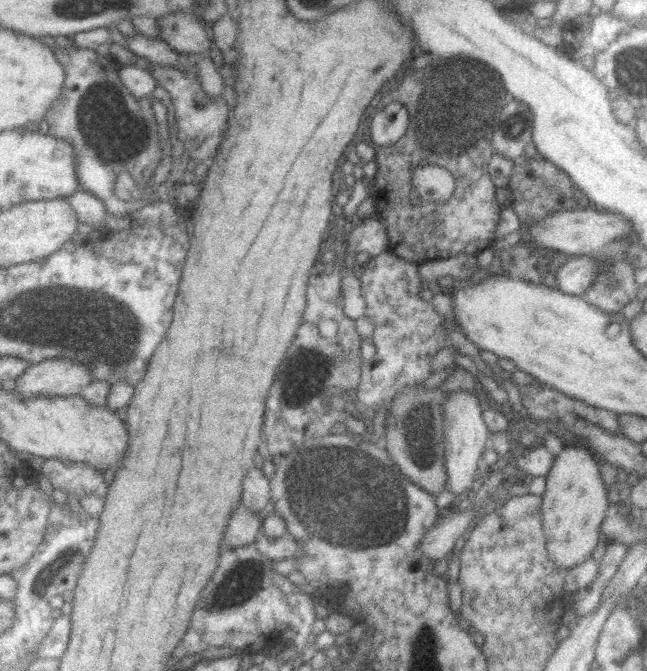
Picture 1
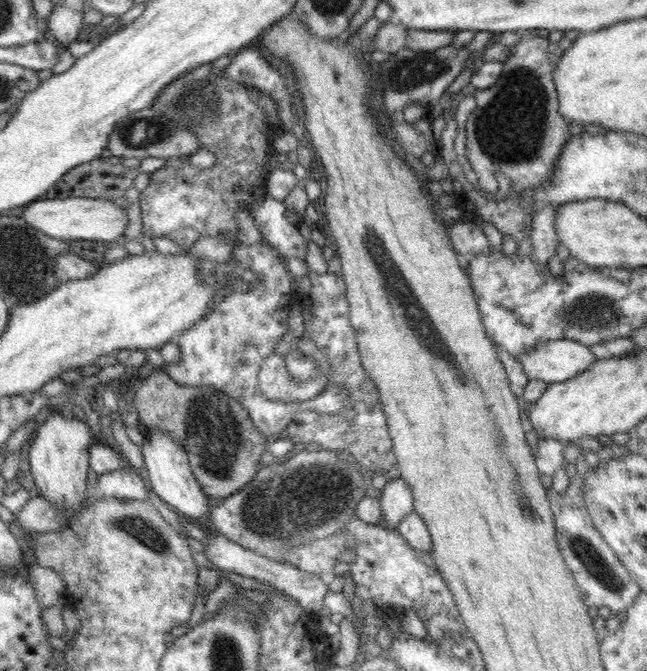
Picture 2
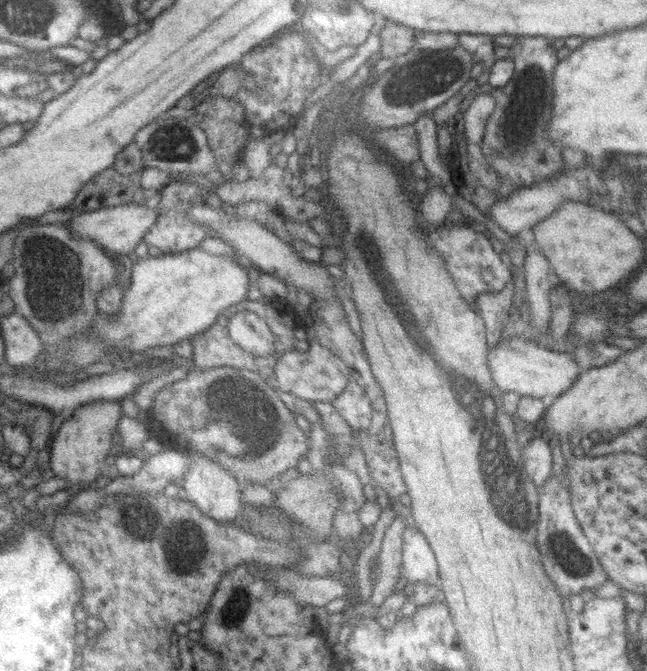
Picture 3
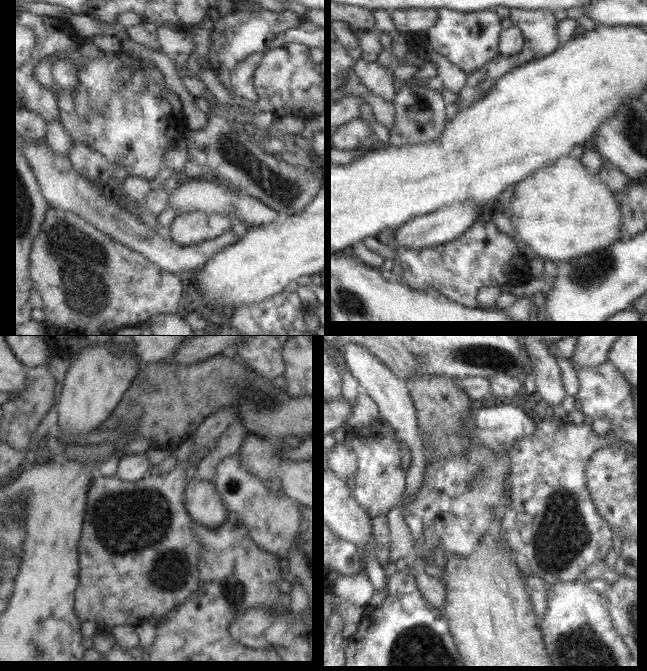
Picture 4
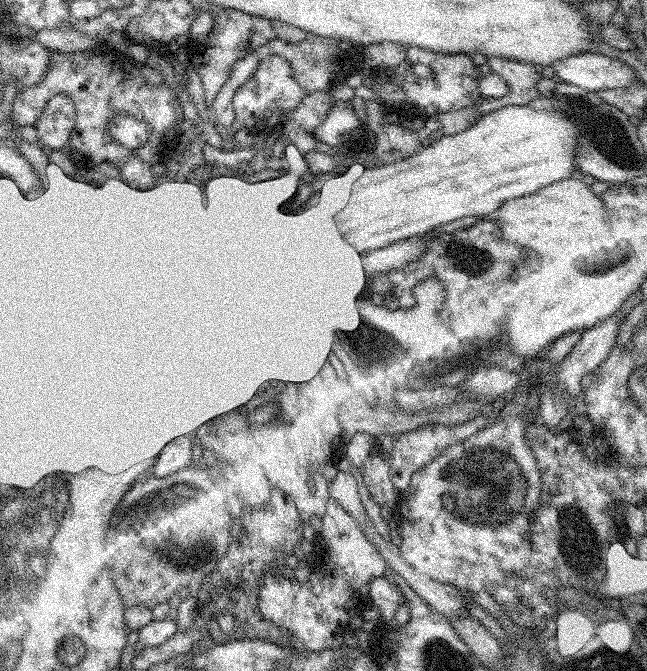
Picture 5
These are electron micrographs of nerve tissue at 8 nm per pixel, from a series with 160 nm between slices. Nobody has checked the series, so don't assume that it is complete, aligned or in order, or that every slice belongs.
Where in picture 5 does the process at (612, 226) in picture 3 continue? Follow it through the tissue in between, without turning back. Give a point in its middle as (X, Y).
(565, 217)

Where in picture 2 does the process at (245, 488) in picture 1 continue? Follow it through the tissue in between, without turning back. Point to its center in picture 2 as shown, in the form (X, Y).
(397, 501)

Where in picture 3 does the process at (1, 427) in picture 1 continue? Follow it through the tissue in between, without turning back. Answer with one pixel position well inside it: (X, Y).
(616, 396)

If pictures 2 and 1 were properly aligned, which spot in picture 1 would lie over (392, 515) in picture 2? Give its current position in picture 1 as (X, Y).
(260, 524)

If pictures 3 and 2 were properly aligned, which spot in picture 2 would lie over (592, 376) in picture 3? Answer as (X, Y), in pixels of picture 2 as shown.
(590, 361)

